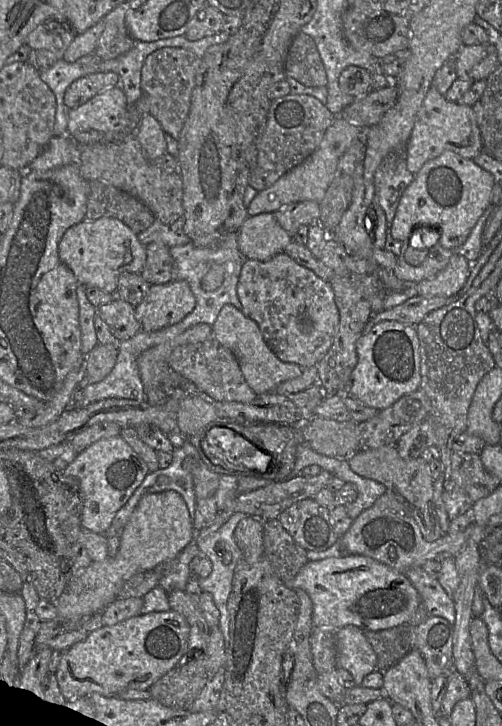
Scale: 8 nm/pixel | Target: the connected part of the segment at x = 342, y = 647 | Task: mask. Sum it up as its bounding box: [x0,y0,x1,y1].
[335,625,377,686]

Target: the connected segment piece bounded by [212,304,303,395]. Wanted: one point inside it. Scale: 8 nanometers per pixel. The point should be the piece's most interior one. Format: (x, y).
(263, 371)

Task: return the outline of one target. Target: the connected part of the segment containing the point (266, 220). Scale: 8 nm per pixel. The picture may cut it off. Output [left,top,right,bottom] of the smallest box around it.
[237,213,292,261]

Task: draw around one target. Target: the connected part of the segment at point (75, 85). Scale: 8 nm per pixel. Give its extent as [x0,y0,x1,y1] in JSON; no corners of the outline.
[64,71,120,110]

